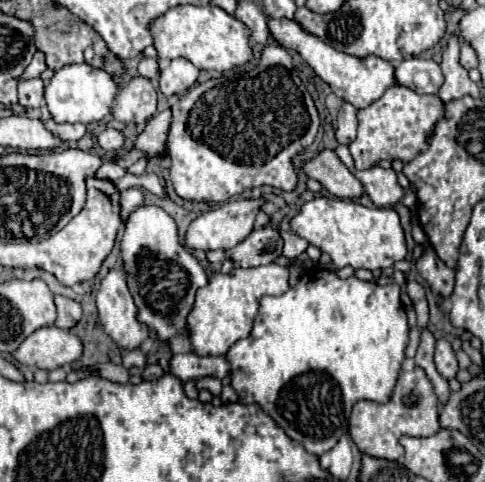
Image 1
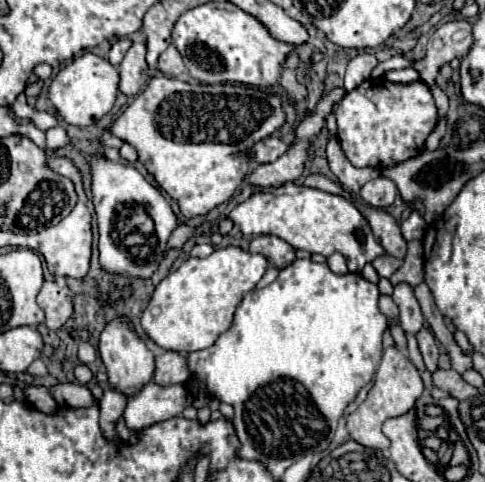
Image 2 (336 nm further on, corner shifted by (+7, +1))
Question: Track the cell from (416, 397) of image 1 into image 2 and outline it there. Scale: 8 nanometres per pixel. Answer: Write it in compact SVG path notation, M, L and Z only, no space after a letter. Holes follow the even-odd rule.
M397 347L383 349L383 359L375 373L375 383L367 393L367 399L347 417L347 431L349 431L351 439L355 439L357 443L361 443L363 447L369 447L369 449L387 449L389 441L381 433L383 421L389 417L399 417L399 415L407 413L415 405L415 401L421 393L423 393L423 381L419 377L419 371L411 363L411 359Z

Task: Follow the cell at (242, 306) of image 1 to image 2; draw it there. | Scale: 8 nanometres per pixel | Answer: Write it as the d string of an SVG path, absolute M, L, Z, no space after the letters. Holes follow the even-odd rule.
M221 247L205 259L187 259L155 287L143 311L141 327L151 341L167 351L191 353L207 349L229 329L243 293L255 289L265 269L265 257L243 251L241 247Z

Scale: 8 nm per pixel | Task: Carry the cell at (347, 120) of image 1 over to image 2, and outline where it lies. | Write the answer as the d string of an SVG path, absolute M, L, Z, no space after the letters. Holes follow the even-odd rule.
M329 137L329 145L327 145L327 159L329 159L329 167L333 171L333 175L339 179L341 187L351 191L353 195L359 193L359 189L371 181L379 177L379 169L357 169L349 163L349 159L345 157L345 153L341 151L341 145L337 141L337 137Z

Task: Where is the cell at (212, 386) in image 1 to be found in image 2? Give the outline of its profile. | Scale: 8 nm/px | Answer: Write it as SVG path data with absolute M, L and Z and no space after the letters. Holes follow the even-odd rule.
M147 383L139 395L127 401L123 419L127 429L141 431L155 423L163 423L171 417L177 417L191 403L193 397L183 385L171 385L161 389L159 385Z

